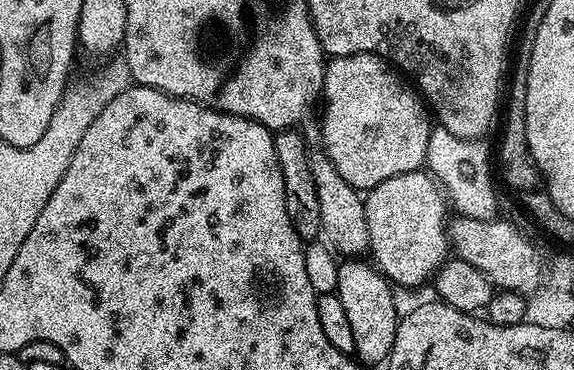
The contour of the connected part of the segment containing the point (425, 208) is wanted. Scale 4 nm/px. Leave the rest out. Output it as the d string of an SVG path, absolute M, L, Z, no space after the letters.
M421 168L382 180L363 199L370 228L368 248L376 269L397 287L431 283L450 254L450 203L444 187Z

